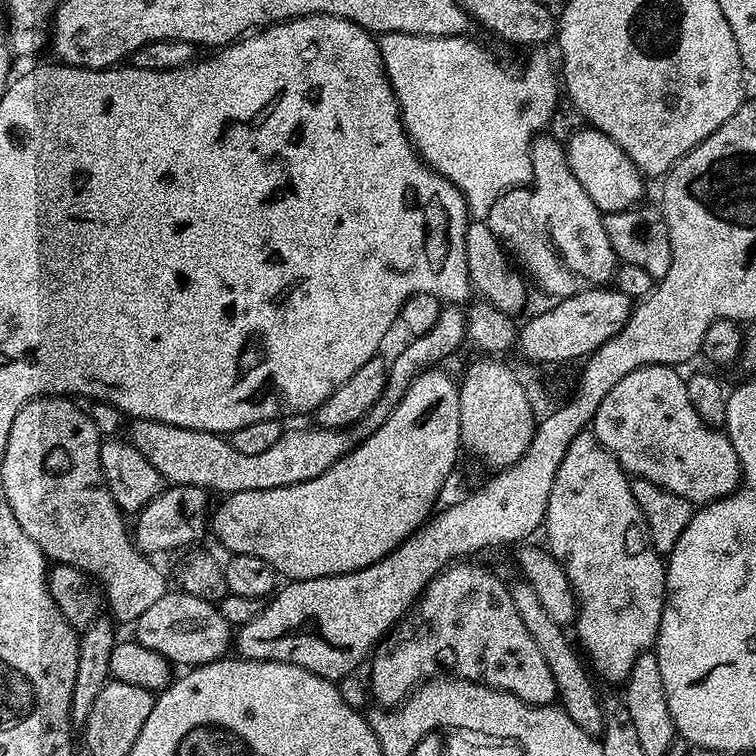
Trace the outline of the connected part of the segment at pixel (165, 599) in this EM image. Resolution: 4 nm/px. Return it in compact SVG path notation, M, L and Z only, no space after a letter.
M169 590L162 598L158 598L154 606L148 607L134 621L135 628L134 638L137 642L146 646L146 650L162 654L176 666L199 666L223 659L234 636L231 625L213 601L194 598L194 594L186 594L179 590Z

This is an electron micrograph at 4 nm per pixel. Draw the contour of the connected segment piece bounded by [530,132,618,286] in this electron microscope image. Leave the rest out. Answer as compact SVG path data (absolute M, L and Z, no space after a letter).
M544 132L532 140L531 172L530 216L535 225L555 245L556 251L577 277L596 286L611 283L618 261L606 235L603 213L570 170L567 147L561 139Z

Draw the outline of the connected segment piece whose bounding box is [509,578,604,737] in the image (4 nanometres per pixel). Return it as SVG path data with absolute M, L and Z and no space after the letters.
M516 578L516 581L511 581L509 592L515 610L519 612L519 616L525 623L531 638L538 644L538 650L541 651L542 658L546 660L546 664L554 676L559 705L564 709L567 716L573 719L575 725L582 727L582 730L591 736L599 737L604 729L604 708L603 705L600 706L596 688L592 682L593 677L587 665L582 664L583 659L575 648L571 637L566 636L565 632L567 631L563 625L554 622L553 618L550 617L546 608L542 606L537 591L530 586L527 580Z

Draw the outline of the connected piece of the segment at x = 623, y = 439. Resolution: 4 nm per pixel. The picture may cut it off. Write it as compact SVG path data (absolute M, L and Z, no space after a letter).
M667 364L635 368L622 378L622 382L618 382L618 386L614 386L614 390L610 390L610 394L606 394L606 398L602 398L602 406L598 406L598 414L590 428L602 447L635 479L654 482L654 486L662 486L670 494L686 498L694 506L703 506L726 498L740 487L740 463L728 435L705 424L698 410L690 406L687 379L676 372L679 371Z

